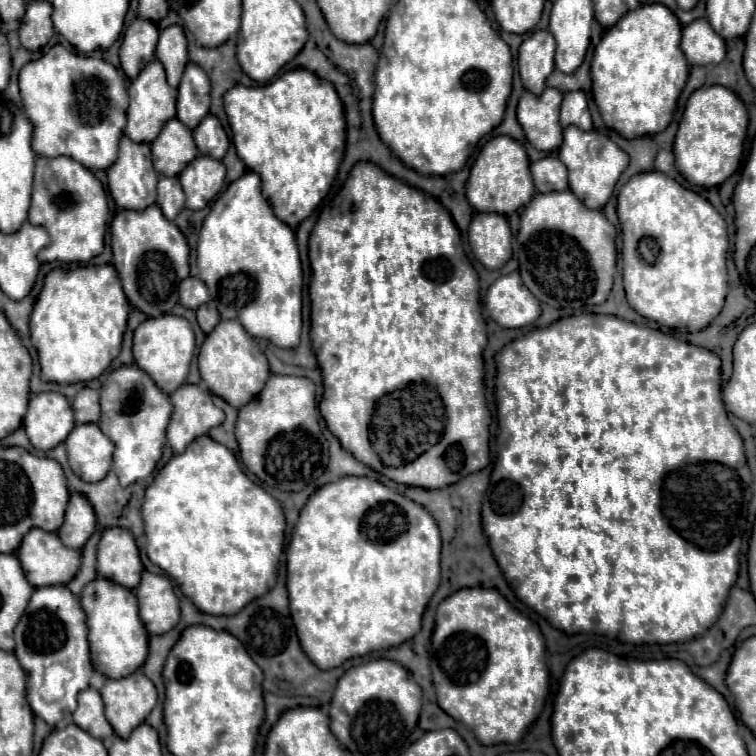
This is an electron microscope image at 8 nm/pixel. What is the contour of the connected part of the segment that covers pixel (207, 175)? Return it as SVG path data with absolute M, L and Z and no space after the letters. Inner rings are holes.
M199 155L185 167L185 171L179 175L179 181L185 191L185 207L203 209L223 187L225 167L217 159Z

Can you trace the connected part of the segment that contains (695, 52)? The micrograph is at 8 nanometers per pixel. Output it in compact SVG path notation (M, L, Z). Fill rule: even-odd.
M695 19L687 27L683 27L681 49L689 65L709 65L721 63L725 59L725 41L715 35L705 19Z

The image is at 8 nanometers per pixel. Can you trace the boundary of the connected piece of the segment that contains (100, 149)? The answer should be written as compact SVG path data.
M53 45L39 59L23 65L19 89L23 111L33 125L31 147L37 155L67 155L91 171L107 169L117 159L117 143L123 135L129 97L125 77L111 63Z

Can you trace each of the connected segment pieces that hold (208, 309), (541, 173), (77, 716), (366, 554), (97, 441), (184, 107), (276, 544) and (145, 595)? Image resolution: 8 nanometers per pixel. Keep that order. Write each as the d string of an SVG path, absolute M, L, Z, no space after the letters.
M205 303L197 309L197 323L203 329L203 333L211 333L213 327L219 323L219 313L213 303Z
M543 157L531 163L531 175L539 193L567 189L567 167L557 157Z
M85 689L79 693L79 707L73 713L73 723L79 725L83 731L87 731L95 739L111 739L113 727L105 719L103 711L103 699L97 689Z
M341 477L339 481L333 481L333 483L319 487L309 497L305 507L301 509L299 521L293 529L293 539L289 541L289 547L287 547L289 609L291 609L295 629L297 629L299 643L301 643L303 651L309 655L309 659L319 669L333 669L351 657L361 657L361 655L367 655L371 651L389 649L389 647L405 643L413 635L417 635L421 629L421 615L423 615L431 595L435 593L435 589L439 585L439 553L441 553L441 537L439 537L439 527L437 527L435 519L421 505L407 499L405 495L399 495L399 493L391 491L389 487L385 487L383 483L367 479L367 477Z
M85 423L77 425L65 441L69 467L77 477L87 483L101 481L109 467L115 445L103 435L99 425Z
M189 63L179 83L177 97L177 119L185 127L195 129L201 119L209 113L209 91L211 83L207 73L199 65Z
M209 435L189 443L181 455L173 455L155 475L153 483L145 489L141 515L145 521L149 559L177 581L181 593L187 595L199 611L209 615L235 615L249 601L265 595L275 585L275 565L283 553L285 539L283 509L277 499L241 471L235 455Z
M145 571L135 595L139 599L139 617L151 635L167 633L173 625L177 625L179 601L169 577Z

